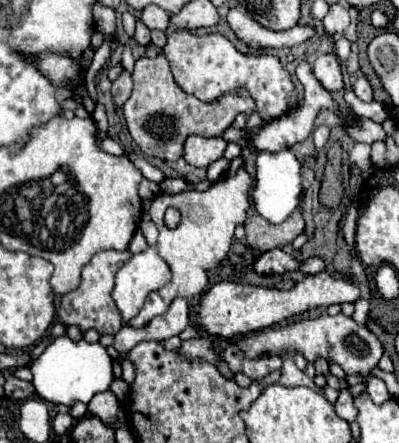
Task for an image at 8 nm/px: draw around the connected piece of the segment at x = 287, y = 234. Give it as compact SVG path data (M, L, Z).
M301 205L281 225L271 225L255 209L249 209L249 219L245 223L247 243L261 251L271 251L291 243L299 233L303 233L303 227L305 221L303 221Z

